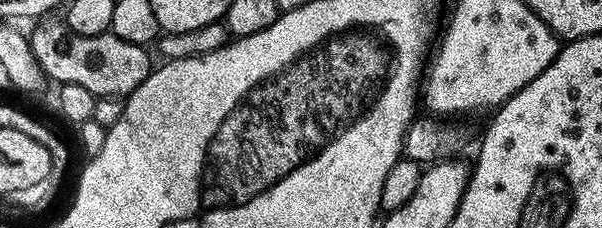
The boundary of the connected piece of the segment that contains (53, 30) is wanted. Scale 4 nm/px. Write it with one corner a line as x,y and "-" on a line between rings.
65,22
46,23
38,27
34,35
29,36
29,42
35,60
47,80
55,81
58,85
71,83
88,89
95,97
129,97
150,76
152,64
150,64
150,51
140,45
132,45
130,41
120,41
120,37
105,33
98,36
80,36
67,30

